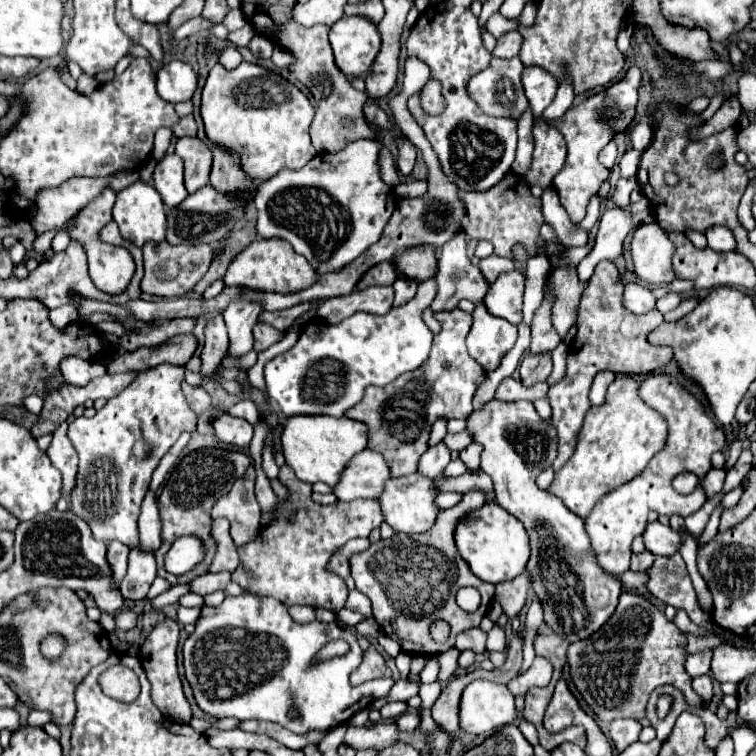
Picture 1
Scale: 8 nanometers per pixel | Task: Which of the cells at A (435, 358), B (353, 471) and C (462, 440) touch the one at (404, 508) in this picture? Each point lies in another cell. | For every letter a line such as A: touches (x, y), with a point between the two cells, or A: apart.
A: touches (403, 475)
B: touches (383, 488)
C: apart

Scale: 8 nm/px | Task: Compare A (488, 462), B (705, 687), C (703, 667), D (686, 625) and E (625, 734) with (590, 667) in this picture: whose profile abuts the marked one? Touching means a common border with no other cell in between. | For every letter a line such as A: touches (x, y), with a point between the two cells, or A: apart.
A: touches (603, 625)
B: touches (696, 692)
C: touches (685, 669)
D: touches (677, 628)
E: touches (623, 717)

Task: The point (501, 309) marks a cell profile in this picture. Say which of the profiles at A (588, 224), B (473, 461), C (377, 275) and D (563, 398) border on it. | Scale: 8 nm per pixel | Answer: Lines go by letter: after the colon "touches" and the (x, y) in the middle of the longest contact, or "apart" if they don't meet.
A: apart
B: apart
C: apart
D: apart

